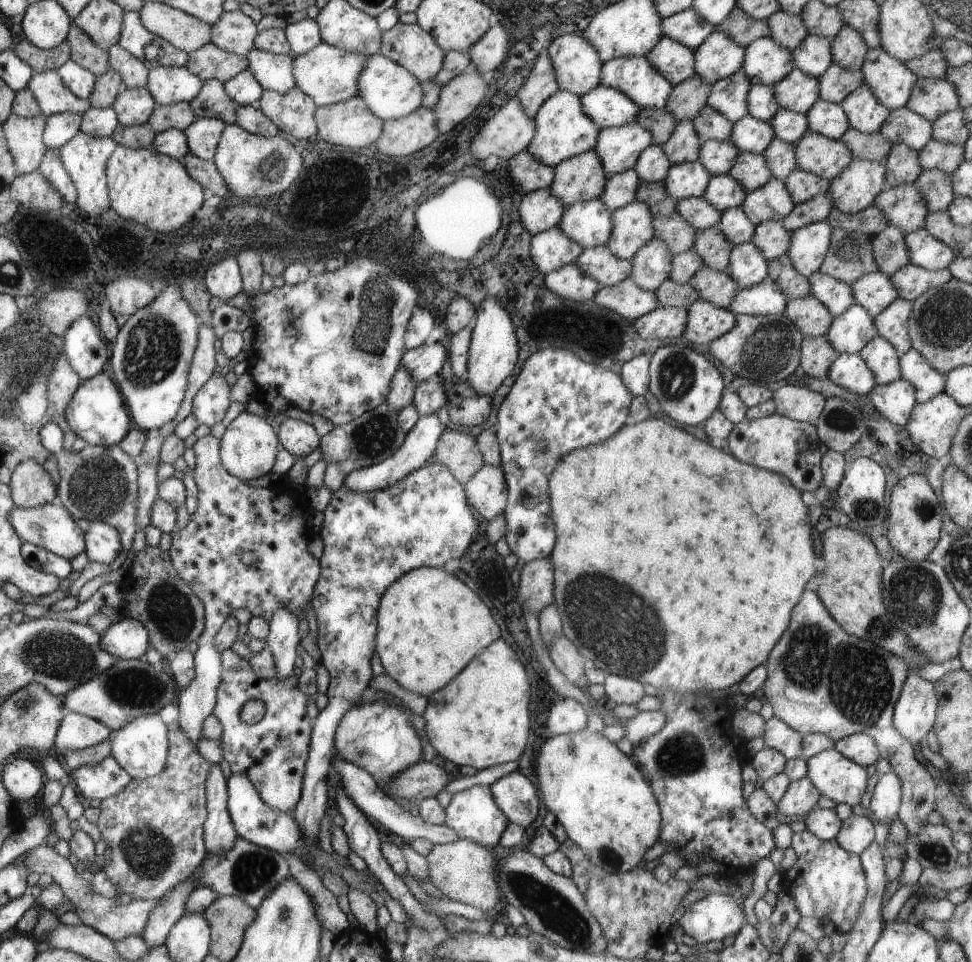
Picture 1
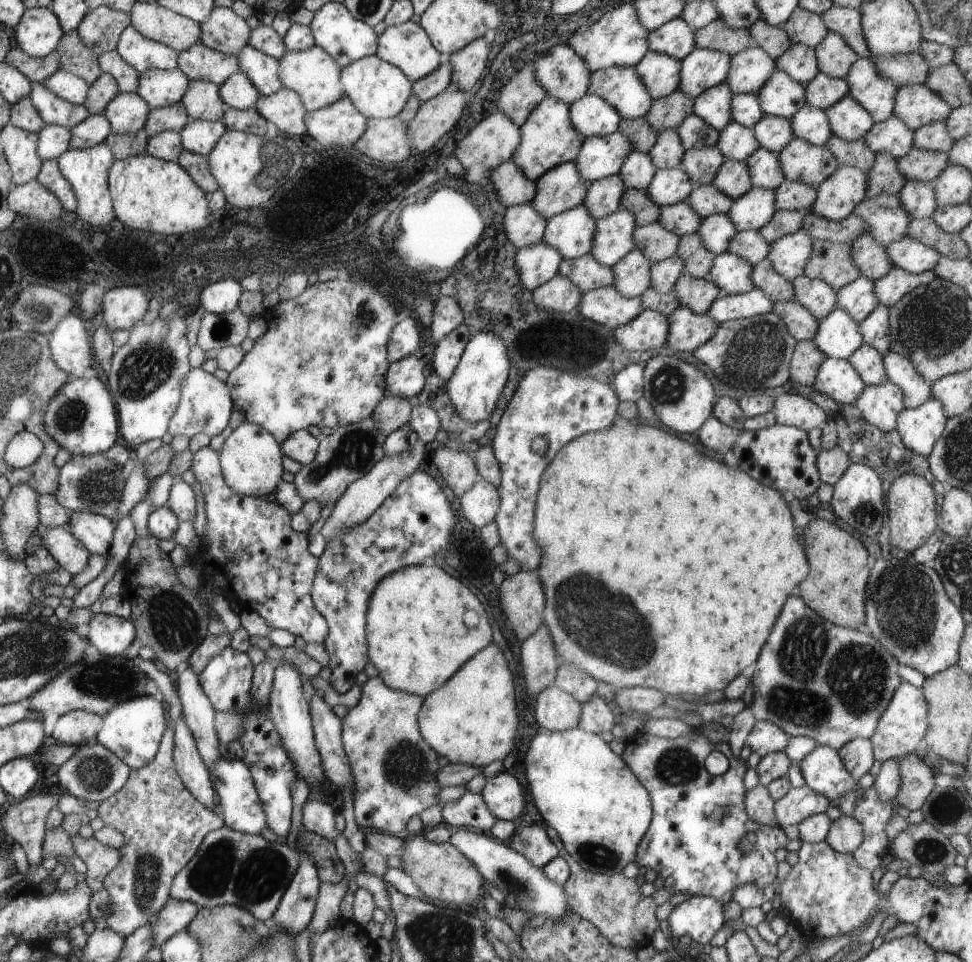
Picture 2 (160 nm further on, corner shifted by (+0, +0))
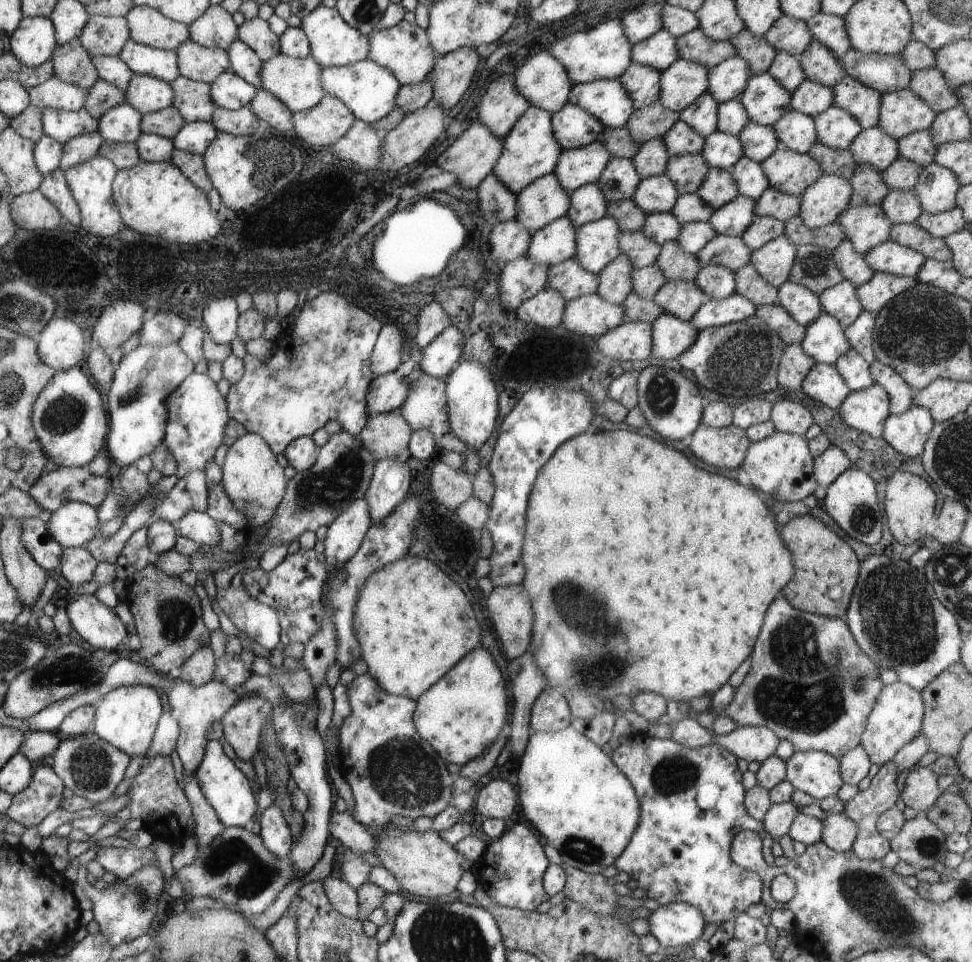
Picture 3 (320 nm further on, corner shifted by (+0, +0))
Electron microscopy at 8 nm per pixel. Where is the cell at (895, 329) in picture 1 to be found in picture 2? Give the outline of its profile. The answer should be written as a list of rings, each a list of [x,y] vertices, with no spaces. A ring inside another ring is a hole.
[[[878,304],[865,319],[858,323],[858,332],[861,332],[863,344],[874,347],[885,357],[889,353],[889,320],[890,309]]]

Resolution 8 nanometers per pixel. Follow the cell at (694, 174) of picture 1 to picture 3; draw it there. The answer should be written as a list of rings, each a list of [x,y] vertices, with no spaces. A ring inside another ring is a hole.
[[[667,173],[642,179],[638,190],[634,192],[632,202],[638,204],[642,212],[650,215],[654,212],[669,212],[677,204],[678,188]]]

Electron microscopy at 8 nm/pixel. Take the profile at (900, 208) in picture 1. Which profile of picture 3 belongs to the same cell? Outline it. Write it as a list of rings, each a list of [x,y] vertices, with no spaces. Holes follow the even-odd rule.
[[[879,205],[849,207],[840,214],[835,224],[844,230],[846,239],[854,244],[854,250],[863,256],[887,242],[890,230],[894,228]]]

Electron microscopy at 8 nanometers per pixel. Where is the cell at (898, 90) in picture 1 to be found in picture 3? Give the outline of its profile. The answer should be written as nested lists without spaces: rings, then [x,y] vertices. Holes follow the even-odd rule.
[[[850,76],[842,78],[832,90],[834,90],[833,106],[844,108],[848,114],[852,114],[860,122],[862,129],[877,126],[882,106],[882,92]]]

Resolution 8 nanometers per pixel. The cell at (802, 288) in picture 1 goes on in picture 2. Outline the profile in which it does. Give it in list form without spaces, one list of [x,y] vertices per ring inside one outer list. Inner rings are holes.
[[[763,258],[751,270],[751,281],[756,289],[762,290],[773,302],[790,301],[793,295],[791,281],[786,280],[776,270],[771,268],[771,262]]]

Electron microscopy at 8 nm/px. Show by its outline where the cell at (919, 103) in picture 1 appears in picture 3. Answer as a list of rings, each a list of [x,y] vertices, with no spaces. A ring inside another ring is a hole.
[[[903,89],[882,93],[878,128],[888,136],[901,140],[911,133],[930,129],[938,112],[930,108],[914,90]]]

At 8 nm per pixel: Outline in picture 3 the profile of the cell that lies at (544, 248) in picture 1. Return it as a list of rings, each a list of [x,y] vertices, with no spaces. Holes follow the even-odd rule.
[[[528,256],[506,262],[496,283],[500,292],[498,300],[506,311],[516,311],[524,302],[546,289],[549,270],[548,264],[536,264]]]

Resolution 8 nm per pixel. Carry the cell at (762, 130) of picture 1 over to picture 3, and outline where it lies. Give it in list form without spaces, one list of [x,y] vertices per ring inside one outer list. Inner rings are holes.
[[[716,130],[706,138],[706,144],[699,154],[711,168],[730,170],[743,157],[742,142],[736,136]]]

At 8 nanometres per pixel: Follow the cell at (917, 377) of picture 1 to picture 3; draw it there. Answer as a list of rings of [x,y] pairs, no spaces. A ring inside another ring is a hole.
[[[876,358],[870,363],[870,373],[874,383],[880,384],[890,396],[890,415],[903,414],[910,410],[914,404],[915,391],[892,366],[886,366]]]

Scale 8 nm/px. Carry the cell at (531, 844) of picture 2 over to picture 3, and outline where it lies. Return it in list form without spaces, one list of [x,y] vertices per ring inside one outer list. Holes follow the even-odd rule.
[[[516,824],[497,840],[490,841],[488,850],[484,852],[484,860],[476,862],[475,867],[477,888],[482,888],[496,904],[534,911],[550,898],[544,888],[544,875],[546,868],[549,868],[544,846],[540,844],[536,832],[524,824]]]

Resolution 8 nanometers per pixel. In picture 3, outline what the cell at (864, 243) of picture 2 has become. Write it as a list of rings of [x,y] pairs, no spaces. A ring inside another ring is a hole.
[[[847,239],[840,242],[834,252],[834,264],[840,270],[845,280],[852,282],[854,286],[860,287],[869,282],[874,276],[874,270],[868,266],[862,254],[854,250],[854,244]]]

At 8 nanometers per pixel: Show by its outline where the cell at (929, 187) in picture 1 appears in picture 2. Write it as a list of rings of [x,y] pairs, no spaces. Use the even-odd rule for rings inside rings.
[[[907,180],[898,198],[899,205],[912,219],[930,219],[938,207],[934,189],[922,181]]]

